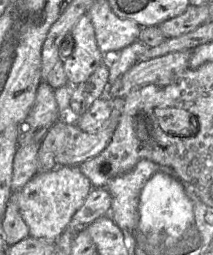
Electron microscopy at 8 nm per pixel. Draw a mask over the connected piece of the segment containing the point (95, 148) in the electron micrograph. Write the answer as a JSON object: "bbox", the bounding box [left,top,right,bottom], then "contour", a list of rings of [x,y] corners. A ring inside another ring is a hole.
{"bbox":[56,98,124,167],"contour":[[[124,98],[111,99],[110,117],[96,133],[92,134],[80,130],[70,116],[60,118],[59,120],[65,119],[67,124],[56,134],[56,167],[78,166],[101,153],[113,136],[123,105]]]}

